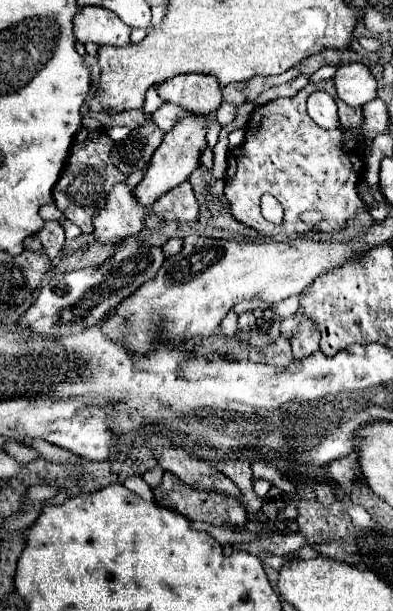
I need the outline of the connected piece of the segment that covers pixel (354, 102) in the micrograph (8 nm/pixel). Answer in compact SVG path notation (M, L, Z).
M363 63L341 65L333 77L335 91L349 107L363 107L377 97L377 81Z

